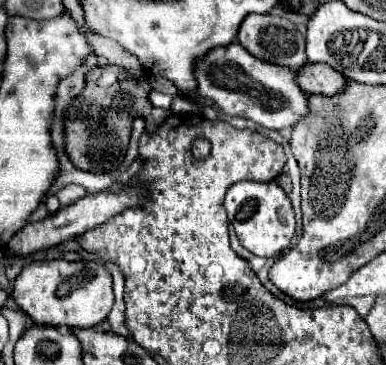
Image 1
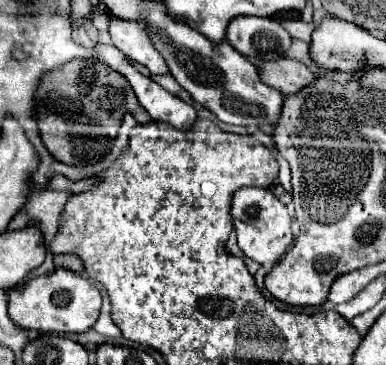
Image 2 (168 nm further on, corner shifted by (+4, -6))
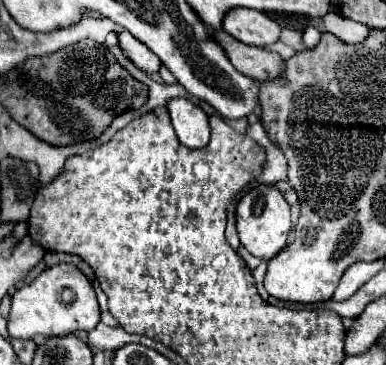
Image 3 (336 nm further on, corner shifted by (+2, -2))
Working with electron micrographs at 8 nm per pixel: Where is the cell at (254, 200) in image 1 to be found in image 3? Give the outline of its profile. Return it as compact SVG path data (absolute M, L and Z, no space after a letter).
M260 184L246 192L242 200L236 206L236 230L240 236L242 246L256 258L270 260L274 254L278 254L288 240L288 234L292 230L290 220L290 204L284 200L280 190L276 186Z

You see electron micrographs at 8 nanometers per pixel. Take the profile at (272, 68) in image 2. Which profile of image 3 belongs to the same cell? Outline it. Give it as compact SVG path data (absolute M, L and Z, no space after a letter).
M224 30L212 32L212 36L224 48L232 66L248 78L254 78L254 80L262 82L262 80L278 76L284 68L284 60L280 60L278 54L274 54L266 48L256 48L256 46L242 44L240 40L234 40Z

